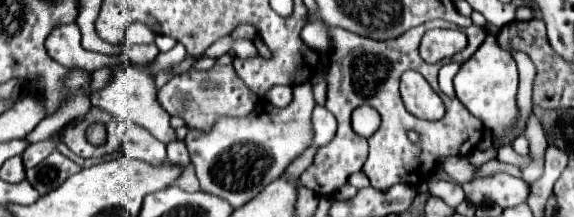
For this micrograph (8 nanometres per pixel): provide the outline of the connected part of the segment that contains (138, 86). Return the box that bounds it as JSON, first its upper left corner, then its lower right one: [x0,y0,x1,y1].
[90,64,178,144]

